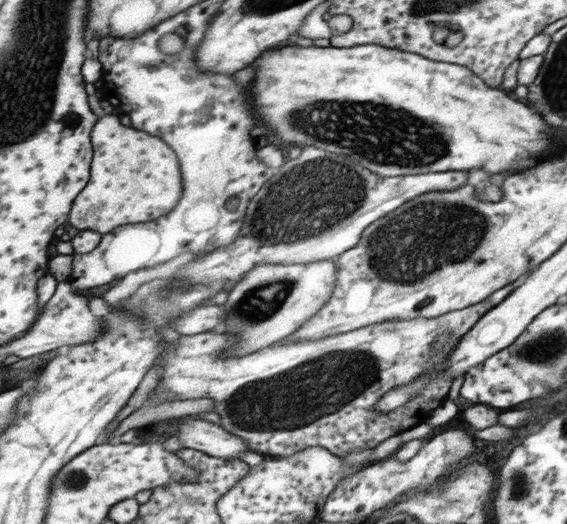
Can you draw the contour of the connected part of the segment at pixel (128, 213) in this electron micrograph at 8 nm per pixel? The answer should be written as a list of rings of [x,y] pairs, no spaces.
[[[106,116],[94,130],[98,158],[94,160],[94,182],[74,206],[72,224],[80,230],[110,234],[124,224],[152,222],[168,216],[184,198],[186,184],[176,150],[162,138],[122,124],[118,116]]]

